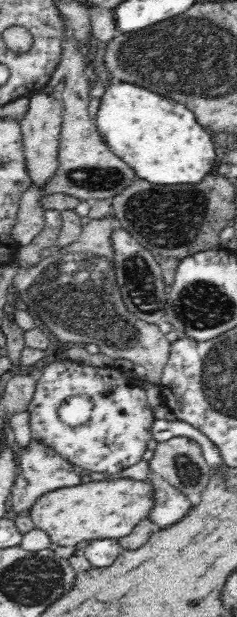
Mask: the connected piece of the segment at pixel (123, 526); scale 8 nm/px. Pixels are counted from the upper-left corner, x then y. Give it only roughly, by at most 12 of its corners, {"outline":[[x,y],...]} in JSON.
{"outline":[[150,481],[47,492],[26,514],[55,545],[125,537],[154,504]]}

